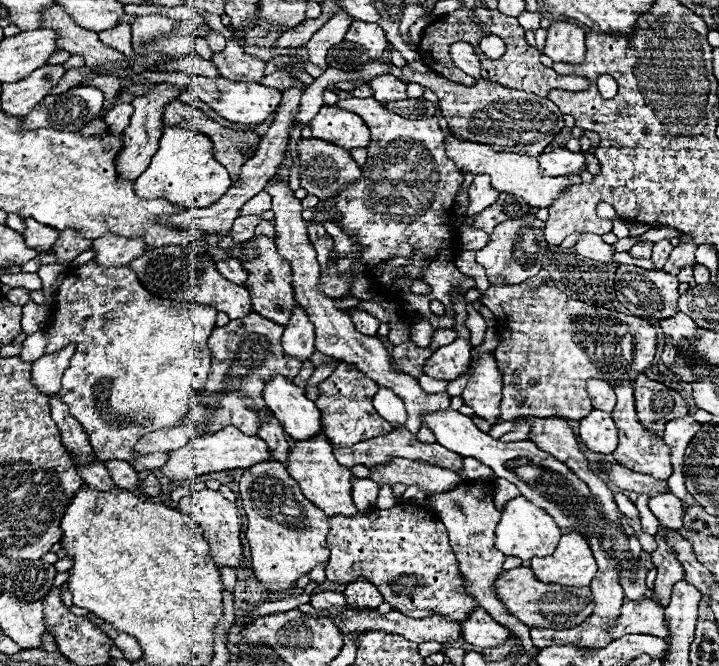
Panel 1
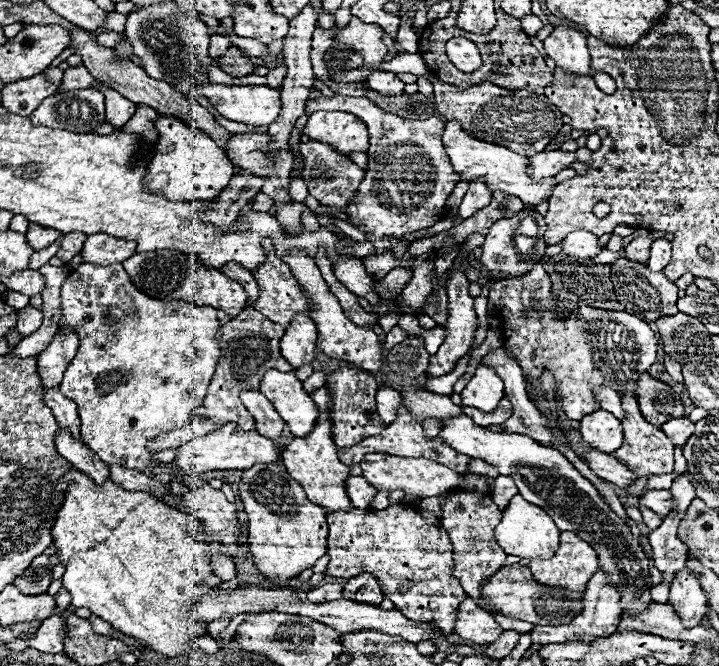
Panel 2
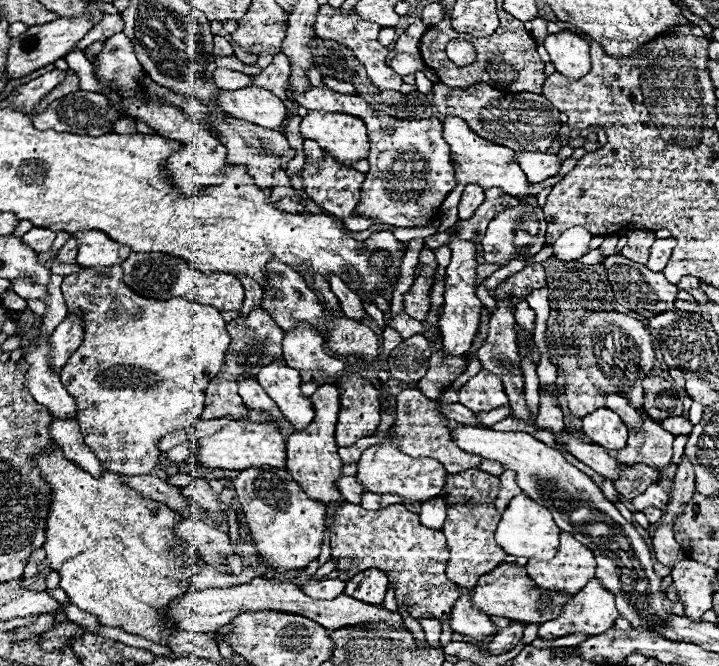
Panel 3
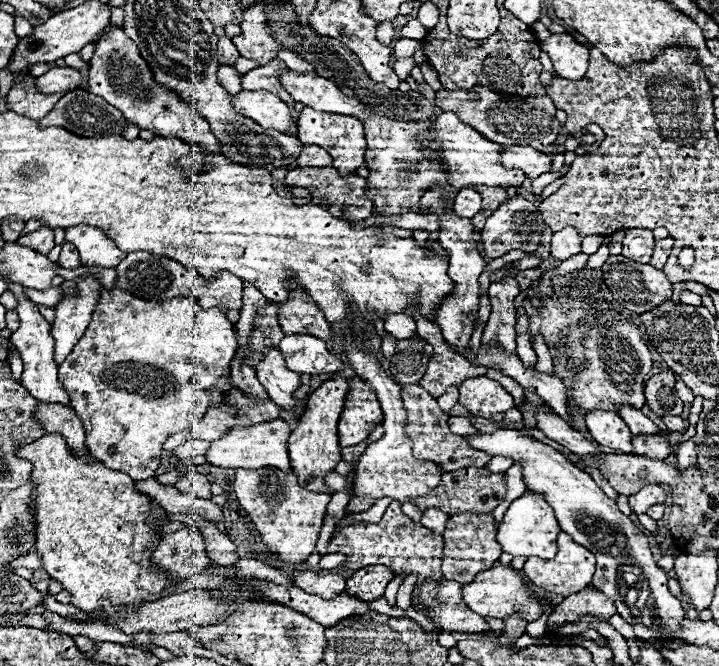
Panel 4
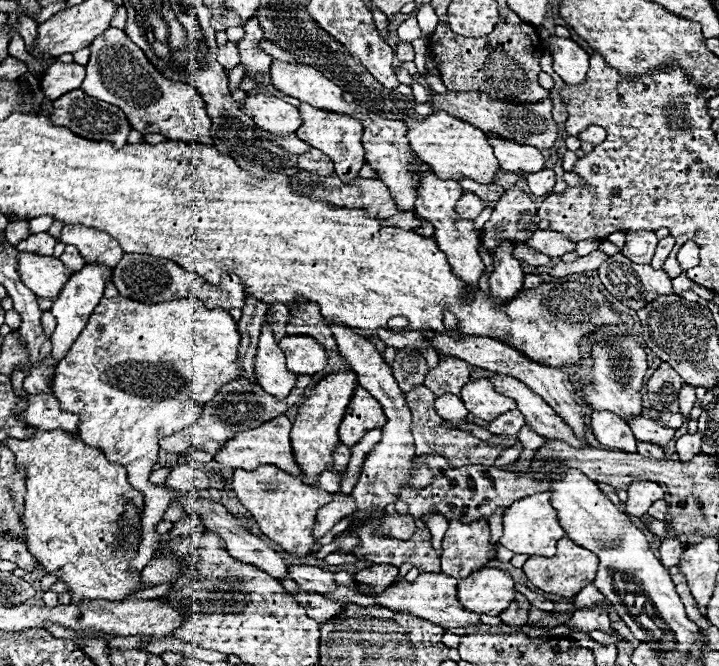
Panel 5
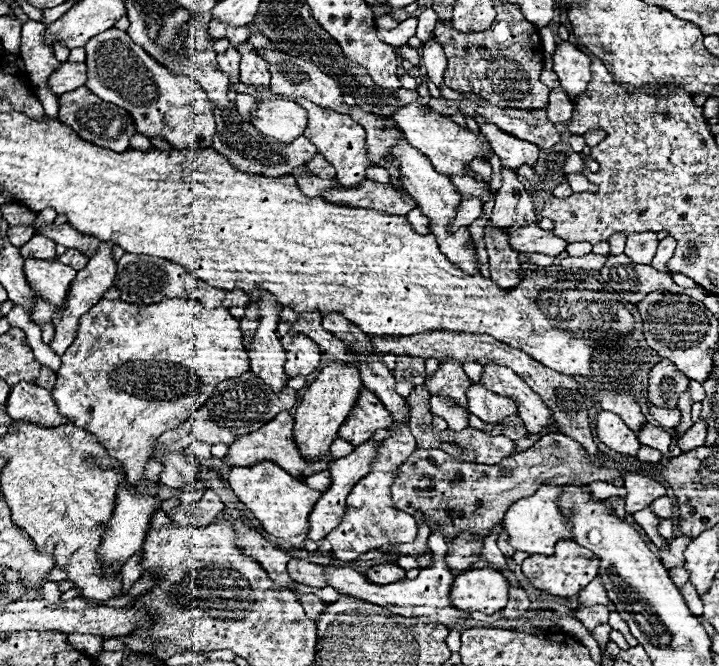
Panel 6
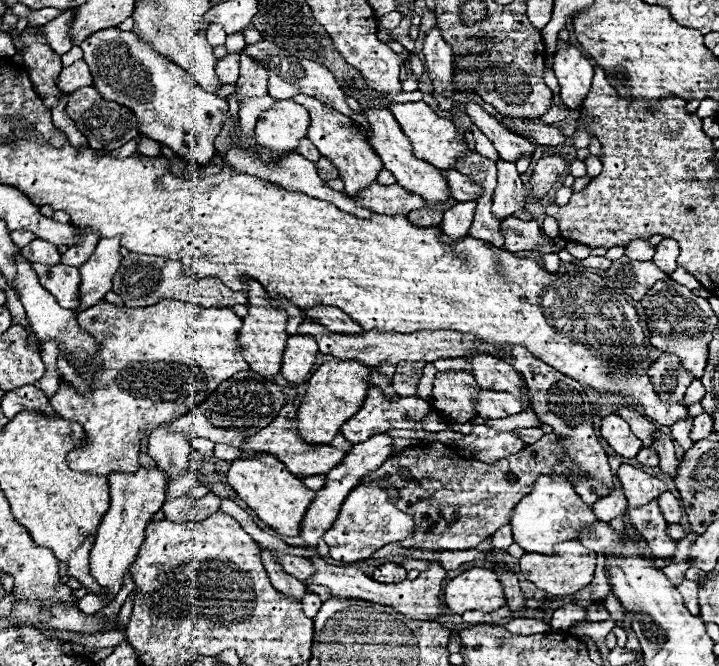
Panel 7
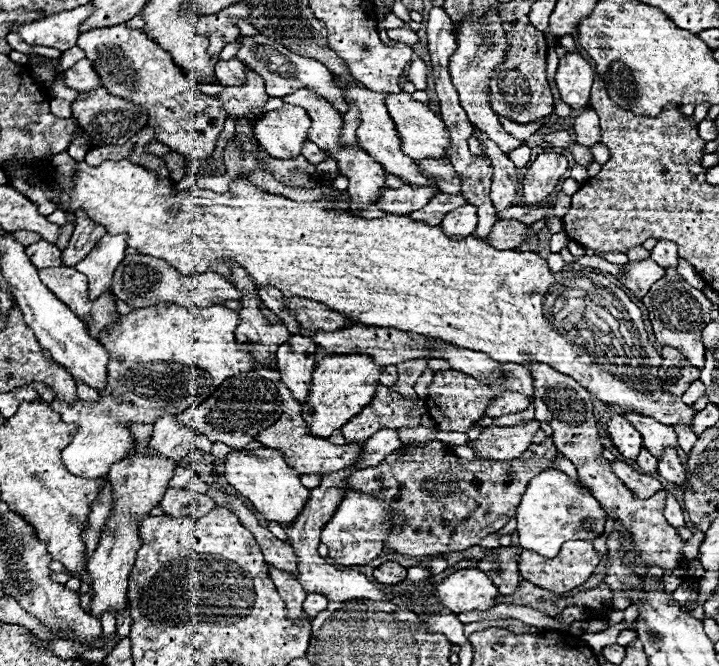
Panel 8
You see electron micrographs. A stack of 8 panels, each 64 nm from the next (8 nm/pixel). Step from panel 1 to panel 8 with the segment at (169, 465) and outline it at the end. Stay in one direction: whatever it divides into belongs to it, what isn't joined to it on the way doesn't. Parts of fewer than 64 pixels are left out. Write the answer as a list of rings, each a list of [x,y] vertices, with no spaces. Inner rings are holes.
[[[277,382],[276,387],[282,398],[284,412],[274,426],[270,426],[268,430],[264,430],[256,436],[256,440],[262,442],[262,446],[272,446],[272,448],[280,450],[284,454],[284,458],[288,458],[288,464],[298,474],[330,474],[330,472],[346,470],[350,466],[356,466],[356,462],[360,462],[362,444],[350,442],[350,444],[338,446],[338,444],[332,444],[328,438],[318,438],[318,436],[308,434],[308,424],[304,422],[304,418],[300,414],[300,404],[292,398],[290,390],[282,382]]]

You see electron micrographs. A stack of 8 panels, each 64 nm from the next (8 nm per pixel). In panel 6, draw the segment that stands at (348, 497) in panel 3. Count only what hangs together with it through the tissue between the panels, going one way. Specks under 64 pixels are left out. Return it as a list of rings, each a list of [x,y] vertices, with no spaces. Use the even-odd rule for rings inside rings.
[[[324,470],[324,472],[312,474],[312,476],[308,476],[308,478],[304,480],[304,484],[306,484],[308,488],[312,488],[312,490],[320,490],[320,492],[324,492],[324,490],[330,486],[330,478],[328,478],[328,472]]]

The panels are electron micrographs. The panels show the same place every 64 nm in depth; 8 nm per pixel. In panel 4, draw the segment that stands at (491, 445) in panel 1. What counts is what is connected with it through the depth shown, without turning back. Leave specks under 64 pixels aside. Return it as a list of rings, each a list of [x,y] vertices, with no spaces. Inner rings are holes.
[[[498,430],[494,434],[466,436],[472,446],[492,456],[512,456],[524,466],[524,484],[536,494],[544,494],[560,522],[560,528],[570,534],[580,546],[588,548],[598,564],[592,586],[614,600],[618,614],[632,626],[636,638],[652,644],[680,646],[684,640],[672,634],[682,630],[686,618],[684,608],[668,588],[668,574],[656,566],[648,538],[638,530],[628,516],[624,516],[616,502],[610,500],[592,480],[590,474],[568,462],[558,450],[538,440],[522,436],[518,430]],[[636,594],[636,598],[632,596]]]

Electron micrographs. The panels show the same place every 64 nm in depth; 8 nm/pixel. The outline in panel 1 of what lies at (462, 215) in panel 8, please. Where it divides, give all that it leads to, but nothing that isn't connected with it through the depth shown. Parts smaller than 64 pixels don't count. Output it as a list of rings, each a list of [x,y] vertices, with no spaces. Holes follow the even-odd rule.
[[[478,174],[472,182],[472,186],[468,188],[468,206],[464,216],[474,216],[480,210],[488,208],[494,200],[496,200],[496,190],[492,190],[490,186],[490,178],[486,174]]]

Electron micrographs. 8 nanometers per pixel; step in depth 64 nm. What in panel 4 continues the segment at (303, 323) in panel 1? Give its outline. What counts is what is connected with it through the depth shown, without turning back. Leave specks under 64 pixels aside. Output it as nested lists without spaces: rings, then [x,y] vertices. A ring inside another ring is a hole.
[[[294,334],[280,342],[280,352],[286,358],[286,366],[298,374],[322,374],[338,372],[344,364],[330,354],[326,344],[310,334]]]

